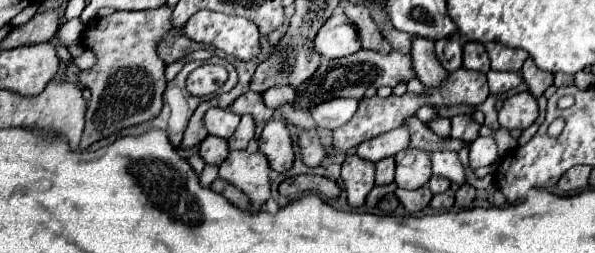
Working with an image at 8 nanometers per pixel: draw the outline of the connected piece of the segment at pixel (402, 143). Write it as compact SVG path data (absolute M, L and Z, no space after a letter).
M397 128L391 132L385 132L377 138L365 140L361 142L361 146L357 146L357 156L369 162L379 162L383 158L395 156L397 152L403 152L409 148L409 132L407 128Z

